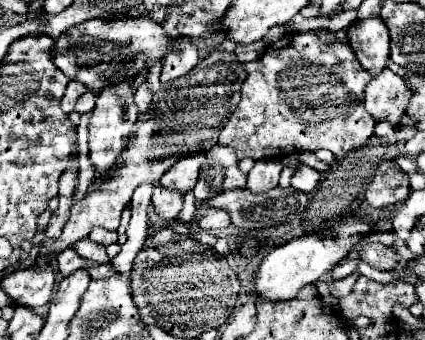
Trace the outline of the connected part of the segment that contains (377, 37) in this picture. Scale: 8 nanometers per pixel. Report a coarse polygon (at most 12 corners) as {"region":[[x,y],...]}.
{"region":[[382,18],[352,22],[348,42],[364,70],[378,76],[390,60]]}

